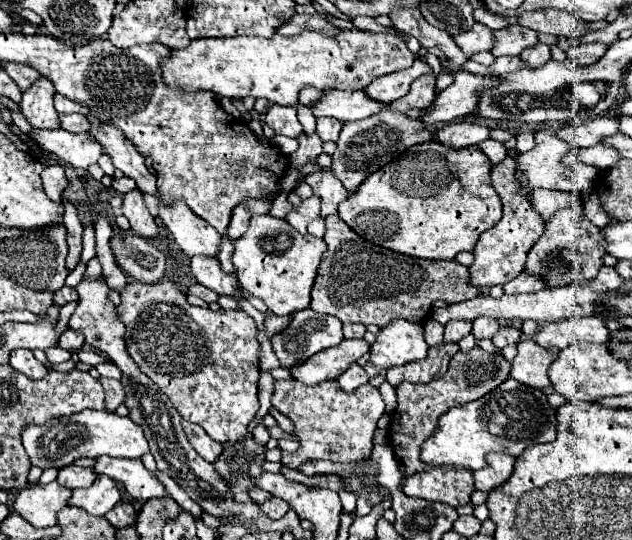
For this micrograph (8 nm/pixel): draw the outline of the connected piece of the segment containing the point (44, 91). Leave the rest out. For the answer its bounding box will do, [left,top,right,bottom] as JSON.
[19,77,59,129]

